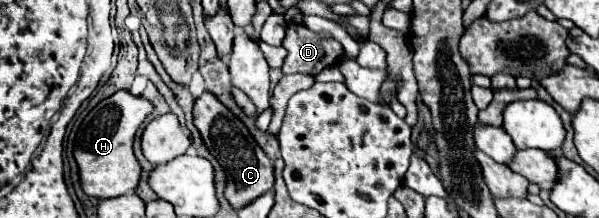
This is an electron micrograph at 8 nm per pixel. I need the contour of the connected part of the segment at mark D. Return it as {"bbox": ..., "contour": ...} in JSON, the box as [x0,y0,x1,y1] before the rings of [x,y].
{"bbox":[282,24,344,76],"contour":[[[288,24],[282,46],[288,50],[282,74],[310,74],[316,76],[324,68],[334,66],[344,48],[330,32],[312,32],[304,24]]]}

